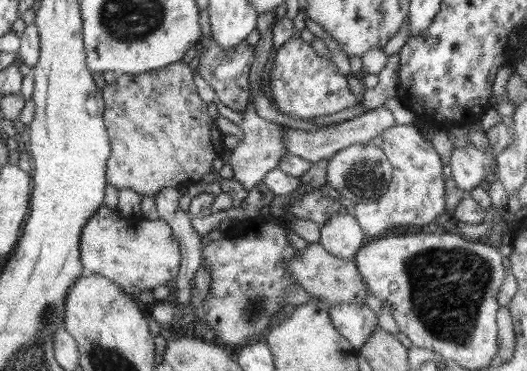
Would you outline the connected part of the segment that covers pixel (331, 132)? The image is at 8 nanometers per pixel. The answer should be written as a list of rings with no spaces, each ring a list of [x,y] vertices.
[[[383,105],[379,108],[366,111],[366,113],[362,113],[353,119],[342,121],[341,123],[333,123],[332,125],[327,125],[314,131],[283,127],[281,139],[285,143],[288,154],[301,156],[301,158],[305,158],[307,162],[312,164],[317,162],[317,160],[330,159],[337,151],[343,150],[343,148],[347,148],[349,145],[372,143],[373,138],[380,137],[383,130],[395,125],[395,119],[391,111]]]

